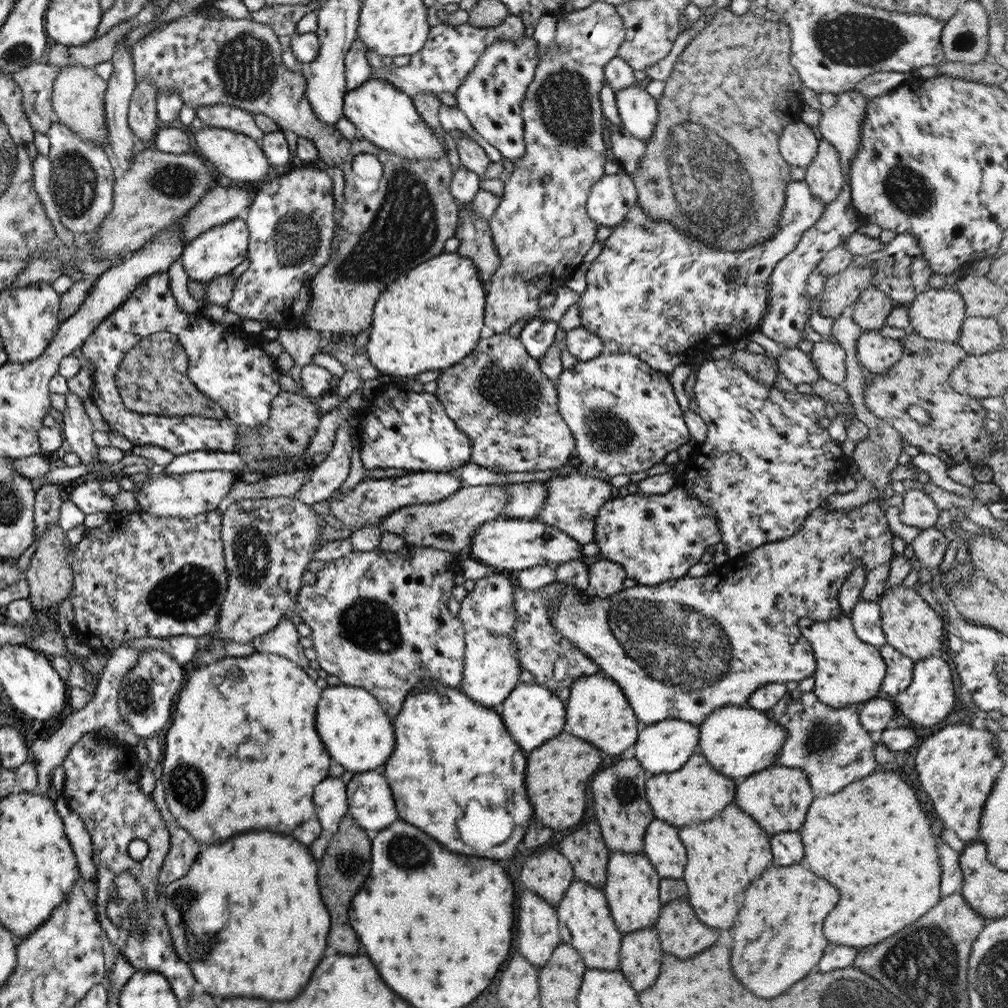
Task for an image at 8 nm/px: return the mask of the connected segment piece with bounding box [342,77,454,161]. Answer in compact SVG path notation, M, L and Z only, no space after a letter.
M368 77L363 84L346 91L342 96L342 116L356 128L356 137L404 159L436 159L441 155L449 156L452 161L454 159L450 141L438 138L421 120L411 97L387 81Z

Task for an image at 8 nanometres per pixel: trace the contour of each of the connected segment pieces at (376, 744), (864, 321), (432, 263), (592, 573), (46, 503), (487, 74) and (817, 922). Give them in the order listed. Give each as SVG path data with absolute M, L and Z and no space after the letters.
M341 684L325 687L317 701L315 730L331 760L352 774L368 772L384 765L395 748L391 719L364 688Z
M875 287L863 290L852 305L855 325L865 331L875 331L885 326L886 318L895 304Z
M440 252L438 255L435 255L431 260L411 268L407 274L399 276L393 284L389 284L385 290L379 294L375 305L372 309L372 322L370 325L371 330L369 330L369 338L367 344L364 346L367 353L367 360L369 364L375 368L381 374L387 374L396 377L408 377L415 376L416 374L421 374L421 372L427 372L427 370L438 370L442 371L445 368L449 368L452 364L455 364L458 360L461 360L463 357L467 356L475 344L480 340L479 333L481 328L483 328L484 323L482 316L484 315L484 306L485 306L485 292L482 288L482 283L479 284L480 280L477 278L477 270L475 270L475 265L471 263L471 260L463 256L459 256L455 253L443 253Z
M600 559L588 566L588 590L592 596L604 599L617 593L626 578L623 568L614 562Z
M45 483L34 492L34 534L45 532L50 524L58 519L61 498L61 486L55 483Z
M522 34L513 42L510 40L492 41L492 45L475 62L453 94L456 106L470 120L473 130L484 138L505 160L517 160L524 153L523 121L520 104L525 91L534 77L538 62L536 44L532 35Z
M799 864L769 868L743 890L743 908L731 926L731 972L759 998L775 998L801 980L827 944L821 922L835 906L837 888Z

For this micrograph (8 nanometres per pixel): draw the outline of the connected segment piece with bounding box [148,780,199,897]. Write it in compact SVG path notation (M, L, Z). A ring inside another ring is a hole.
M159 780L156 781L153 790L148 795L155 809L159 811L160 818L163 819L164 826L167 827L169 833L169 848L163 859L158 875L158 884L156 885L158 895L163 897L163 887L166 884L185 876L189 872L191 863L198 856L199 844L171 816Z

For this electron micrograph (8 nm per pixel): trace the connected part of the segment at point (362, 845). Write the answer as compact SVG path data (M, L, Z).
M349 814L342 816L337 830L328 837L328 845L317 865L319 866L317 868L319 894L321 894L323 904L327 906L329 918L331 918L327 944L341 954L355 954L357 948L359 948L359 942L357 942L357 936L353 934L353 930L347 924L347 906L349 906L353 894L363 886L363 880L369 874L370 840L367 839L365 831L356 824Z

